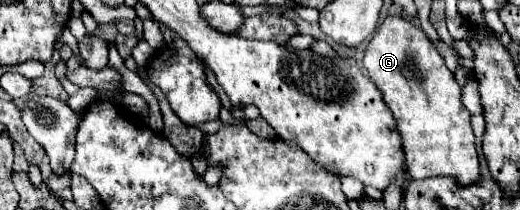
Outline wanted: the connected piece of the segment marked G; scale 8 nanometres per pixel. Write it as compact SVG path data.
M387 16L367 44L363 64L397 120L411 178L451 176L459 186L477 184L481 172L469 124L471 114L461 102L461 86L425 32L401 16Z

